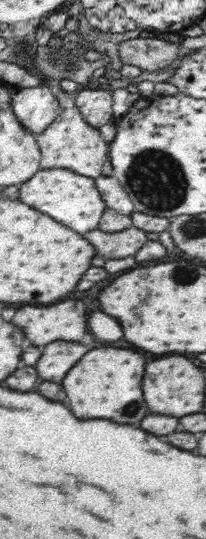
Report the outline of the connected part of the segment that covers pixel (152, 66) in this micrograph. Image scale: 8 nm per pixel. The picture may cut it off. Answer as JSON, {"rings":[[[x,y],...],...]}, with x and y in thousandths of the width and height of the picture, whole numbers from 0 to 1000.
{"rings":[[[665,69],[578,82],[578,108],[597,121],[646,121],[723,134],[854,121],[898,96],[874,82],[757,69]]]}

